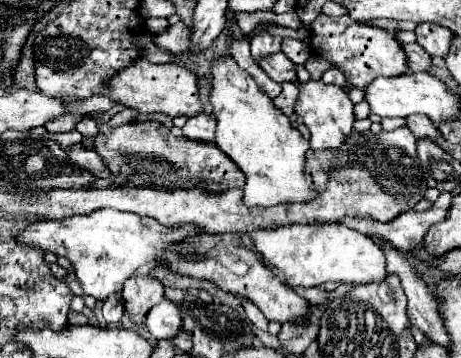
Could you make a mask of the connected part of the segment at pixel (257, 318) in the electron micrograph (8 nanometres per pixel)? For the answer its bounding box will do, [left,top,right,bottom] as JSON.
[242,300,268,330]

